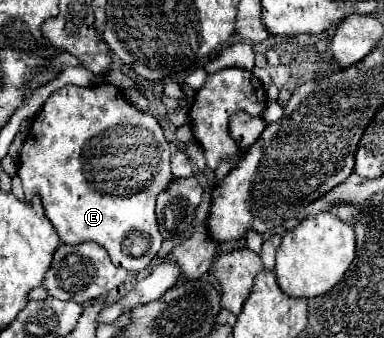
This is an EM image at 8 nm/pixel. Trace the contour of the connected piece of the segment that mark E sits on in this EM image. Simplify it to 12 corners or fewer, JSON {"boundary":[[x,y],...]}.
{"boundary":[[67,84],[19,154],[61,242],[145,270],[173,180],[159,122]]}

